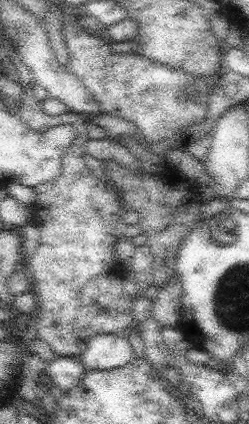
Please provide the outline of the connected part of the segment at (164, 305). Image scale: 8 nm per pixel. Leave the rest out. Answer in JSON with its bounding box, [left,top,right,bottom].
[151,274,183,329]

